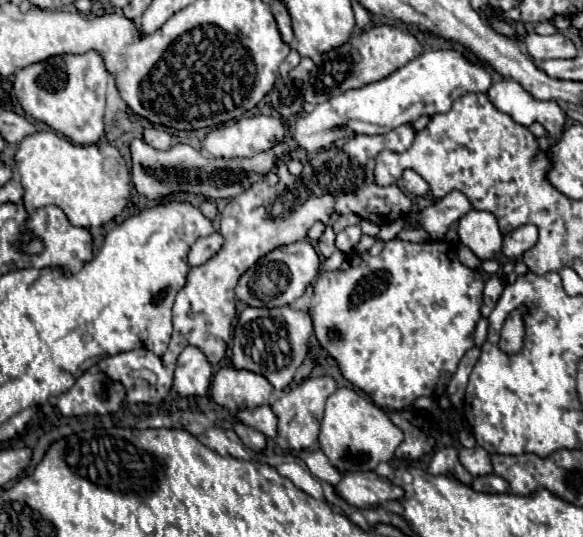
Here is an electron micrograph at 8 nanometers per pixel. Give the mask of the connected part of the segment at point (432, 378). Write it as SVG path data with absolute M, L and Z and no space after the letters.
M392 239L376 257L370 253L354 255L340 269L326 271L318 277L308 307L314 319L316 339L338 361L342 375L378 407L406 409L422 395L438 399L446 391L462 355L474 347L484 277L478 279L478 285L470 285L472 279L474 271L458 261L454 245L446 241L410 243Z

